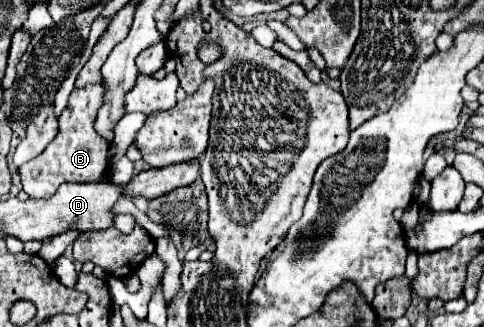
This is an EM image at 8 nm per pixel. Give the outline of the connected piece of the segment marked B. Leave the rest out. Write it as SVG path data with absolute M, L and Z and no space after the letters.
M91 85L71 91L69 103L59 115L59 133L53 139L53 143L47 145L47 149L41 155L19 167L23 191L29 197L33 199L51 197L61 183L69 183L69 181L93 183L105 179L109 143L103 141L103 137L93 129L97 111L103 105L103 91L105 91L103 85Z

